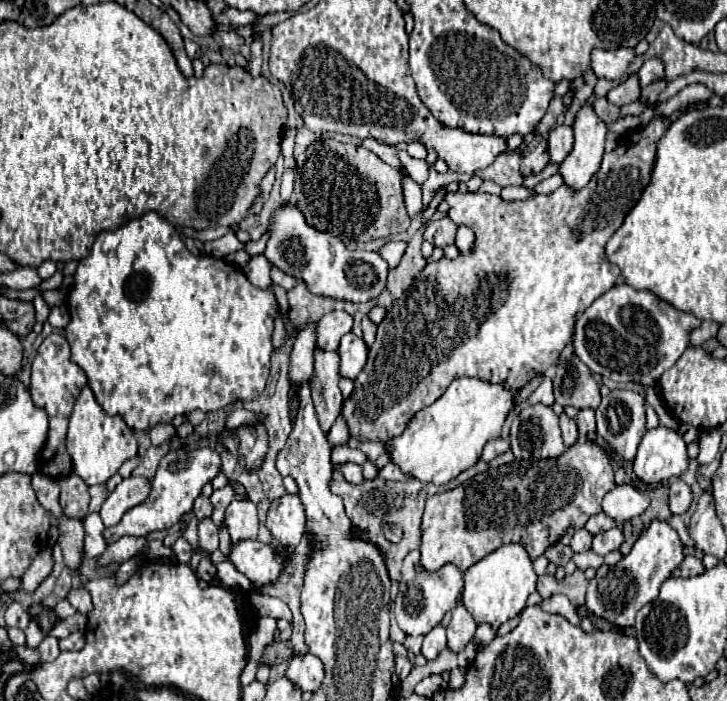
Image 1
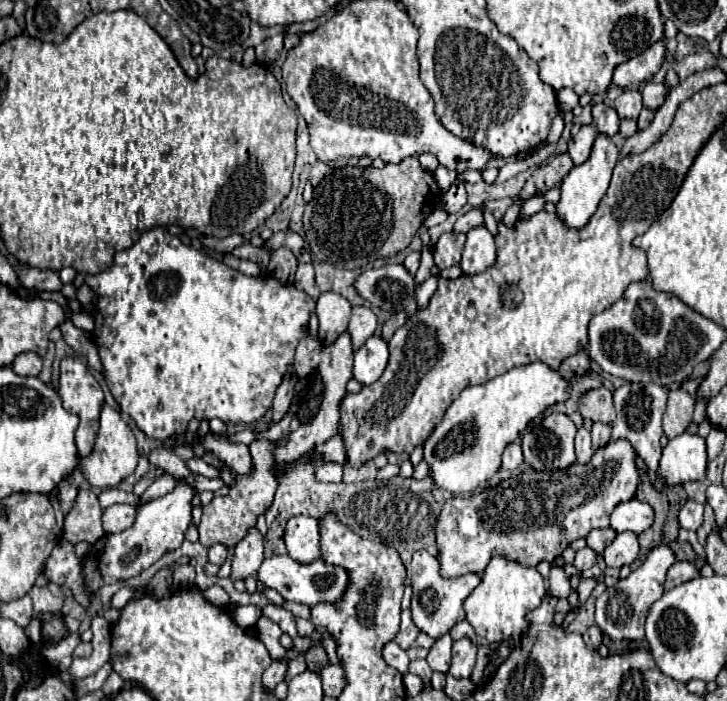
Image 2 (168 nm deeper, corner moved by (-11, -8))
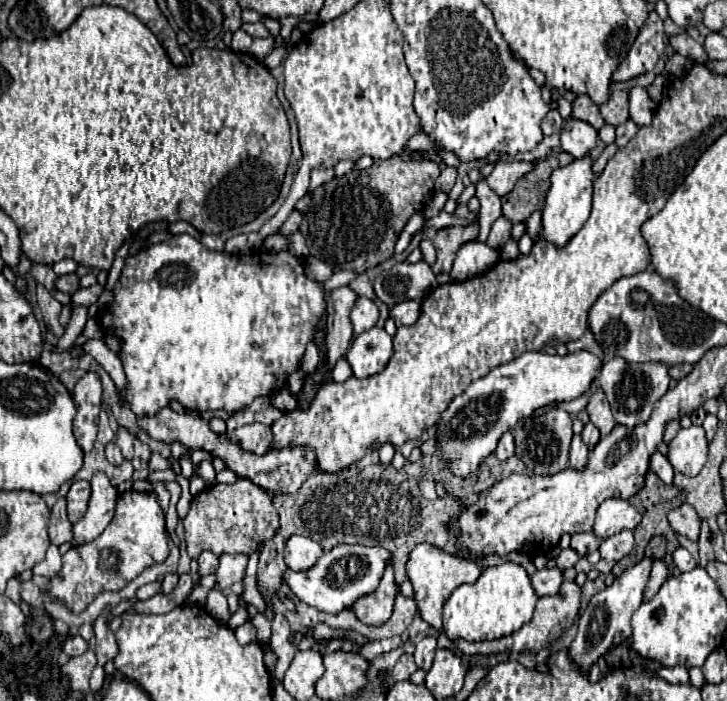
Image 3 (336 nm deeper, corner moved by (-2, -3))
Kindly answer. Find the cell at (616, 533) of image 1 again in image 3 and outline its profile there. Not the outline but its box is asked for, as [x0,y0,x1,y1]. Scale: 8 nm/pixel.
[600,531,634,561]

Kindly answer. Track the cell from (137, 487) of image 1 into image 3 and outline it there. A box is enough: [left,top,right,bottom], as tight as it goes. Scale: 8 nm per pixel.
[74,473,118,545]

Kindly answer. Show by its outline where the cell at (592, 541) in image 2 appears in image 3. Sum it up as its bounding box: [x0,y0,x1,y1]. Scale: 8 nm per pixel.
[570,531,600,557]

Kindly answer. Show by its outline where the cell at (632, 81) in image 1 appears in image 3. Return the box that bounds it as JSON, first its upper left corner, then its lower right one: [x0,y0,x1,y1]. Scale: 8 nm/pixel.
[600,91,628,125]

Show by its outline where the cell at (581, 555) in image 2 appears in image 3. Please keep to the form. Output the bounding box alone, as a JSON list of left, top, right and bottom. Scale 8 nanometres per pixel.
[556,549,580,571]

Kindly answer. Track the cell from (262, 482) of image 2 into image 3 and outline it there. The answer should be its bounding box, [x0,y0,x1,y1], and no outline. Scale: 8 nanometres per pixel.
[184,477,278,559]

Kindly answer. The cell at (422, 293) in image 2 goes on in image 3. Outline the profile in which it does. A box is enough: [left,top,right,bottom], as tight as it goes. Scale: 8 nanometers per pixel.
[392,299,420,325]

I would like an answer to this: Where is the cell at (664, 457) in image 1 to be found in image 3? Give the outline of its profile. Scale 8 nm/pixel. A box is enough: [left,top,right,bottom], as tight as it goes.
[668,425,708,477]

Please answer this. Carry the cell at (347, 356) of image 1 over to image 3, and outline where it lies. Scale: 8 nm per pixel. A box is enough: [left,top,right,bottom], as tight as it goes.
[346,327,392,379]

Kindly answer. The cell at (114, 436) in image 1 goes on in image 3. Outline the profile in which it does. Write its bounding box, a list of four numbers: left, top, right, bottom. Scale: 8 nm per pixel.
[104,443,124,465]

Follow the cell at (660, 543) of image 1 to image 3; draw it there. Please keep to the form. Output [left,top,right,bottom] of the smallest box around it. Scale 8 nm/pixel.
[568,557,652,673]

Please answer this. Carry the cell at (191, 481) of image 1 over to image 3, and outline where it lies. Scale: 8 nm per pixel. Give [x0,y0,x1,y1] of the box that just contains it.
[48,491,168,611]

